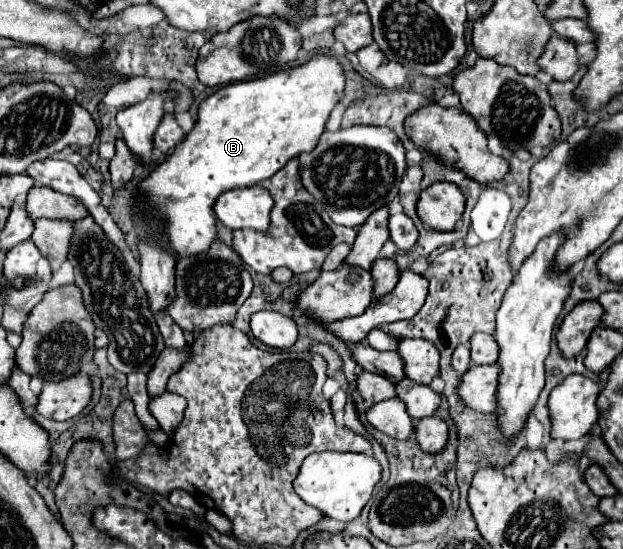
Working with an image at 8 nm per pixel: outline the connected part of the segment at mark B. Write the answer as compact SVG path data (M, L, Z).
M314 55L304 65L276 71L254 81L230 83L202 101L196 127L174 149L174 153L168 155L168 159L140 183L140 191L146 197L144 207L156 213L166 223L166 237L172 251L176 255L198 255L202 251L208 251L212 241L216 239L216 217L212 205L222 191L258 185L298 153L312 151L326 127L332 109L344 93L344 83L344 69L336 57Z

